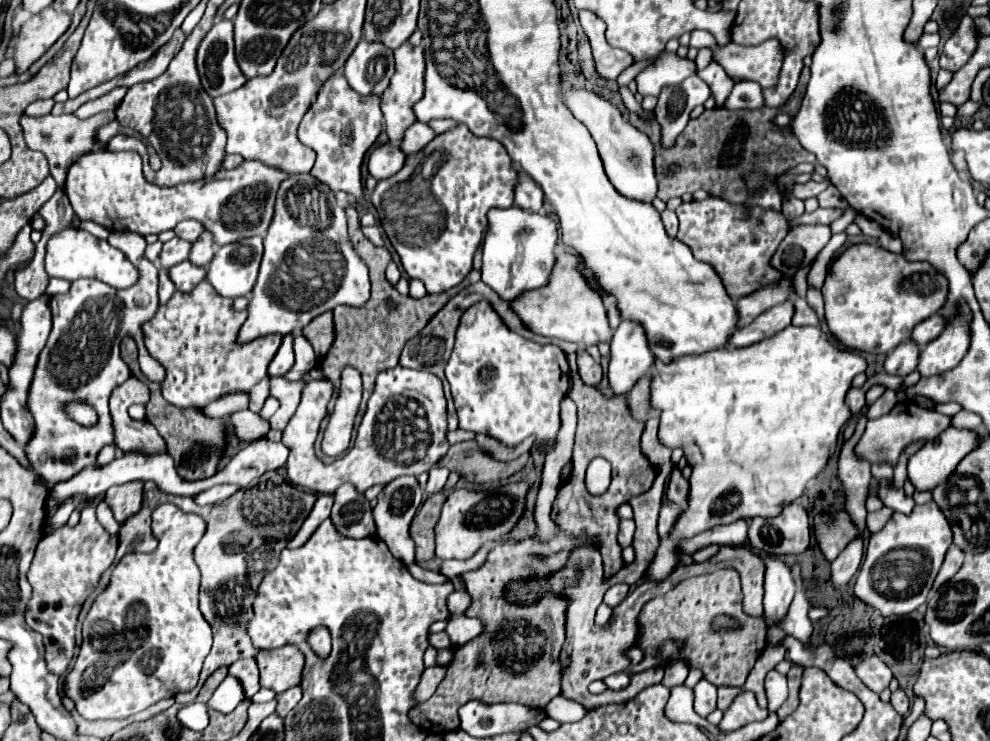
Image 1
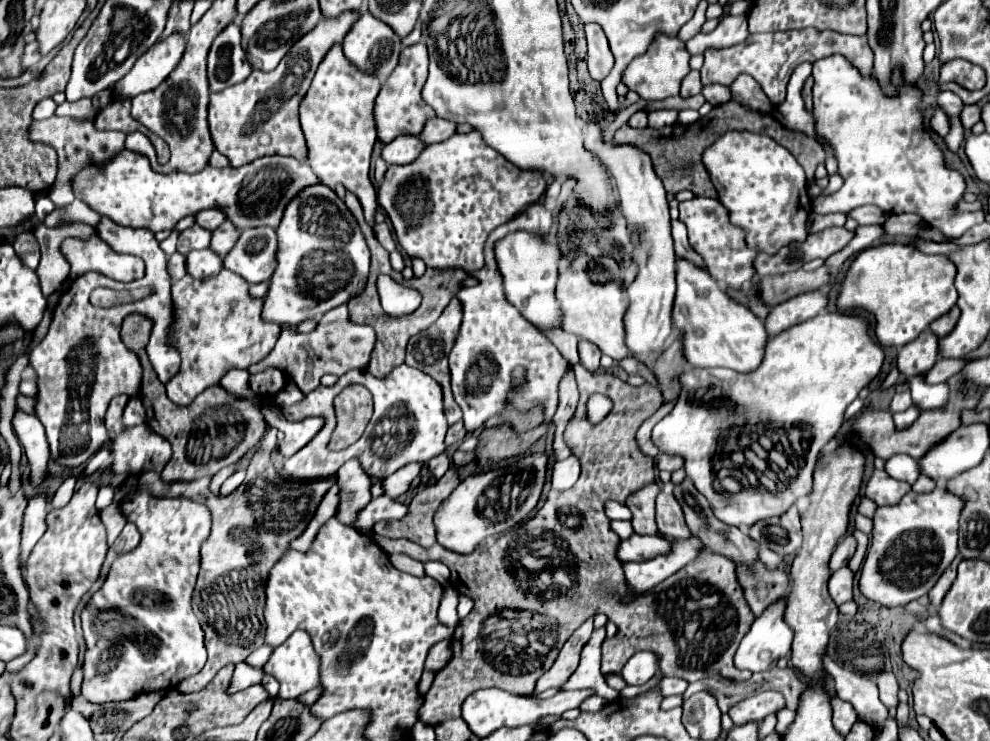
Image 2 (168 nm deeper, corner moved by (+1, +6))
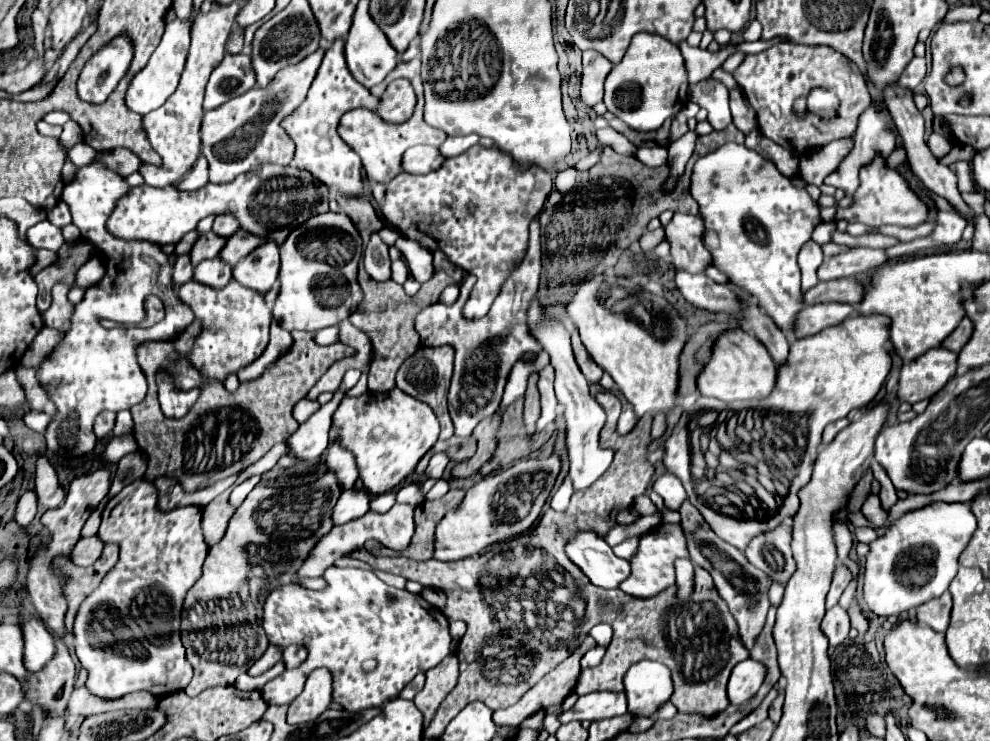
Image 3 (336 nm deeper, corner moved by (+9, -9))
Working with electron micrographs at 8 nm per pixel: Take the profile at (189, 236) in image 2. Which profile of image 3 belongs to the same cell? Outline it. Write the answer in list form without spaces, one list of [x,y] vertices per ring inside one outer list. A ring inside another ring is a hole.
[[[206,232],[198,238],[198,242],[194,244],[192,248],[192,264],[200,264],[202,260],[206,258],[216,258],[220,254],[220,250],[226,246],[226,240],[224,236],[218,236],[214,232]]]

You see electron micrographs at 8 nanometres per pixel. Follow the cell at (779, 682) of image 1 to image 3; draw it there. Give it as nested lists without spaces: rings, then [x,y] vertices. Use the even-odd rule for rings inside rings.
[[[746,658],[744,662],[736,664],[732,670],[732,676],[728,680],[730,704],[744,704],[746,700],[750,700],[762,686],[764,676],[766,676],[764,664],[752,660],[752,658]]]

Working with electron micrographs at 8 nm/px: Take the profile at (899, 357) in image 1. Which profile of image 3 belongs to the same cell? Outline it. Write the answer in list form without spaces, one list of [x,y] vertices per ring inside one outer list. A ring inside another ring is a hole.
[[[934,348],[918,360],[906,364],[900,376],[898,398],[902,402],[920,402],[940,392],[958,372],[958,354],[946,348]]]

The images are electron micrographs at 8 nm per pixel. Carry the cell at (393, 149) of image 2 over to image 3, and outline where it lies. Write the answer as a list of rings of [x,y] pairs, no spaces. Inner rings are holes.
[[[414,146],[404,156],[404,172],[408,174],[428,174],[442,166],[444,156],[434,146]]]

